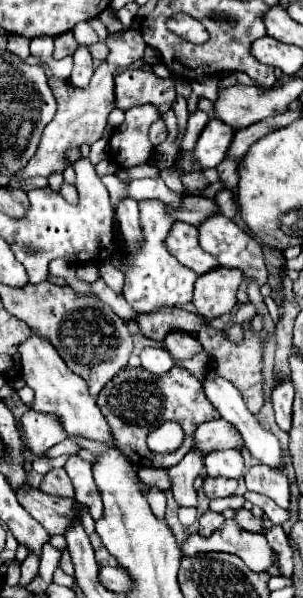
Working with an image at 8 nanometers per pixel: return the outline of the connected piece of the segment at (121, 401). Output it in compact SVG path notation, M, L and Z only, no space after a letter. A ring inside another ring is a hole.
M124 367L122 371L118 371L114 375L114 379L110 379L106 383L106 387L100 391L96 401L114 433L116 445L138 467L144 467L144 465L174 467L188 453L196 427L204 421L212 421L212 419L220 417L216 407L206 399L204 391L202 391L202 383L182 367L172 367L164 375L152 375L152 373L144 371L142 367L138 367L138 369ZM166 421L176 421L184 429L182 449L174 451L172 455L158 455L158 453L148 451L148 447L146 447L148 433Z

